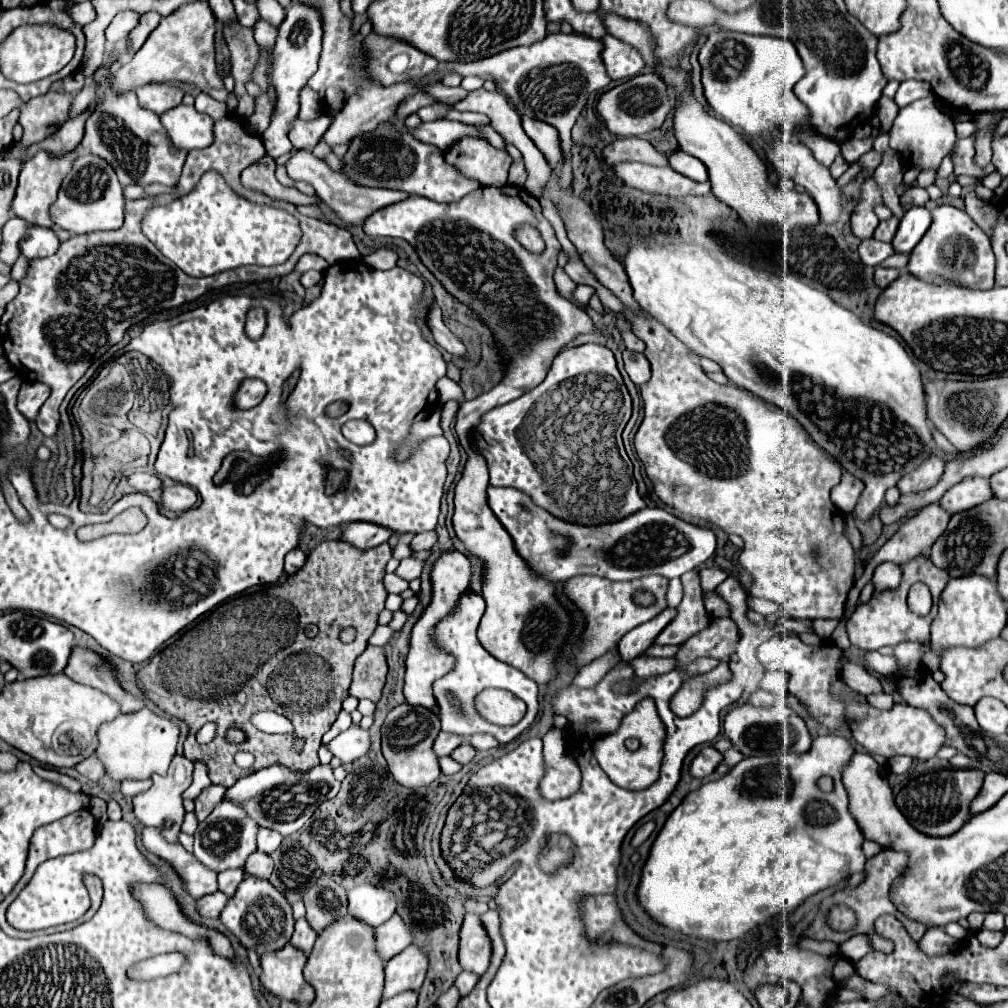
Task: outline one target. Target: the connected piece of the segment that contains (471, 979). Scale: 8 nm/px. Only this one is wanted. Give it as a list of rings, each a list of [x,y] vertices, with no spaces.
[[[461,972],[459,976],[457,976],[457,980],[455,980],[455,988],[459,990],[459,994],[461,996],[467,996],[471,990],[473,990],[473,986],[477,984],[477,976],[473,976],[471,972]]]

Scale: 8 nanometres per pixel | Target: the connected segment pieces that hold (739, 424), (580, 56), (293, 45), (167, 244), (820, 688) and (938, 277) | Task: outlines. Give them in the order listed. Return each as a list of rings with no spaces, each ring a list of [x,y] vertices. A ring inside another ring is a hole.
[[[555,176],[547,182],[543,192],[547,192],[549,198],[559,206],[559,212],[565,212],[569,240],[575,244],[597,280],[629,308],[625,318],[633,324],[633,334],[647,344],[643,354],[651,364],[653,376],[639,388],[645,418],[635,436],[635,448],[641,462],[645,464],[647,476],[651,478],[657,496],[685,516],[715,524],[727,534],[737,534],[743,538],[745,548],[739,556],[739,564],[753,578],[749,592],[751,596],[777,602],[785,614],[795,620],[839,620],[843,616],[847,592],[853,586],[855,568],[853,548],[843,534],[845,518],[829,498],[831,488],[839,484],[843,474],[839,462],[833,456],[827,456],[827,452],[823,452],[823,448],[819,448],[811,436],[807,436],[803,426],[793,416],[779,412],[779,408],[773,404],[765,404],[739,386],[723,386],[707,378],[701,366],[693,362],[691,350],[633,302],[635,298],[631,296],[625,268],[605,248],[603,230],[593,212],[573,212],[573,194],[565,194],[557,186]]]
[[[555,32],[531,46],[517,46],[477,62],[441,64],[439,74],[431,78],[443,78],[449,70],[459,72],[461,76],[481,76],[483,80],[491,78],[497,84],[497,90],[509,98],[509,102],[517,108],[521,116],[531,116],[557,128],[561,144],[567,144],[567,154],[563,154],[563,160],[569,160],[571,128],[577,116],[587,104],[589,94],[593,90],[605,88],[611,82],[611,78],[605,76],[603,62],[599,60],[601,46],[603,44],[599,44],[599,40],[591,40],[577,32],[573,34]]]
[[[293,2],[287,10],[283,24],[279,26],[277,44],[273,50],[273,86],[277,92],[277,108],[271,126],[265,130],[265,150],[271,158],[279,158],[285,152],[291,152],[293,146],[287,138],[291,128],[291,120],[299,114],[299,92],[307,84],[307,80],[317,72],[317,64],[321,58],[321,38],[323,38],[323,16],[317,8]]]
[[[205,172],[195,188],[165,206],[149,208],[141,224],[143,234],[183,272],[211,276],[245,264],[275,266],[285,262],[301,240],[299,220],[267,204],[253,204],[229,188],[217,172]]]
[[[777,634],[771,640],[763,642],[757,650],[757,658],[767,670],[787,670],[791,674],[789,692],[795,694],[809,708],[809,712],[815,718],[819,718],[821,724],[825,724],[827,728],[837,728],[841,724],[847,724],[845,704],[843,704],[843,700],[831,696],[829,686],[833,680],[839,678],[843,664],[847,664],[847,662],[859,664],[857,656],[861,656],[861,654],[865,654],[865,650],[851,648],[849,652],[843,652],[837,646],[833,646],[831,642],[827,646],[807,646],[799,640],[797,634],[789,634],[789,636]]]
[[[937,206],[931,210],[931,228],[925,232],[919,248],[909,254],[907,270],[927,284],[953,284],[971,290],[989,290],[995,286],[995,256],[989,236],[953,206]]]

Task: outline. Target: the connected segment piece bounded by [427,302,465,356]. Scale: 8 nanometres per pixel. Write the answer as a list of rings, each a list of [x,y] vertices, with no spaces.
[[[437,302],[429,306],[427,326],[429,326],[429,330],[431,330],[431,334],[433,334],[433,338],[435,338],[435,342],[437,342],[439,346],[443,346],[443,348],[445,348],[447,352],[451,352],[453,356],[465,356],[465,346],[463,346],[463,342],[461,342],[459,338],[455,338],[455,336],[449,332],[449,328],[443,324],[443,320],[441,320],[441,310],[439,310]]]

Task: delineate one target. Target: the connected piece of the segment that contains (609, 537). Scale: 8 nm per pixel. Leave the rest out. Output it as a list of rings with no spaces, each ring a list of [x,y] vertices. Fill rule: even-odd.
[[[489,486],[487,494],[489,506],[513,538],[517,554],[535,574],[551,582],[565,582],[579,574],[595,574],[609,580],[633,580],[647,574],[679,578],[709,560],[717,546],[711,528],[689,524],[663,508],[643,508],[631,518],[605,526],[577,526],[543,512],[543,508],[539,510],[519,490]]]

